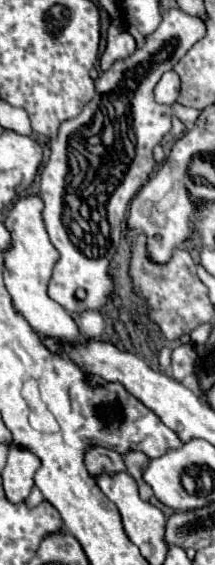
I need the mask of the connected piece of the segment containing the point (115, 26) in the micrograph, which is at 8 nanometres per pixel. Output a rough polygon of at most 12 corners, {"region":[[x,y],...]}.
{"region":[[120,19],[108,27],[108,43],[100,69],[136,51],[132,35]]}

